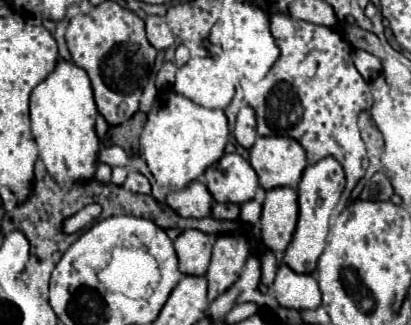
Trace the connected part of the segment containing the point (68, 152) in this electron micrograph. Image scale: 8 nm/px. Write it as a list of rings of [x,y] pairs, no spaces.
[[[58,61],[54,71],[42,79],[32,95],[30,95],[30,125],[32,125],[32,135],[40,151],[40,159],[46,165],[46,171],[54,177],[56,183],[66,183],[66,181],[88,181],[96,173],[96,151],[98,151],[98,137],[94,129],[96,121],[96,103],[92,99],[92,85],[88,79],[88,73],[78,67],[72,61]]]

